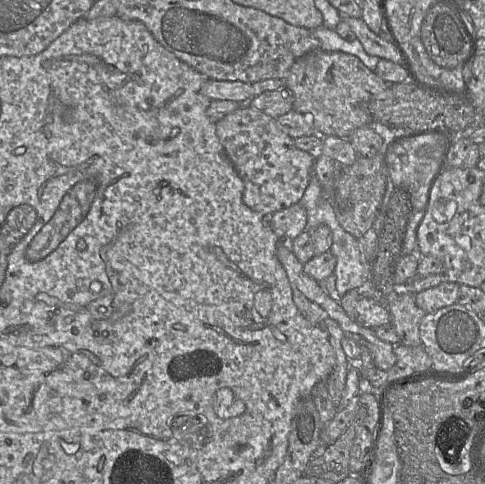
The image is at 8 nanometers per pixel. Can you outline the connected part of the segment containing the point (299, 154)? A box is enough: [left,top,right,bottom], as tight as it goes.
[216,105,314,217]

